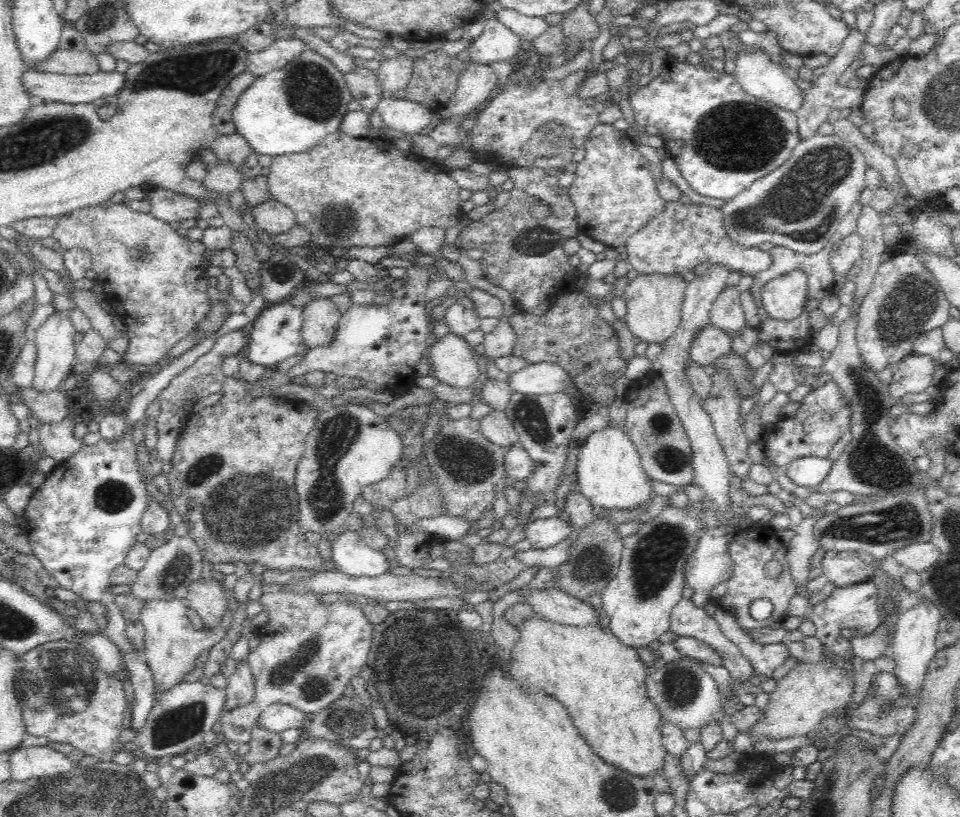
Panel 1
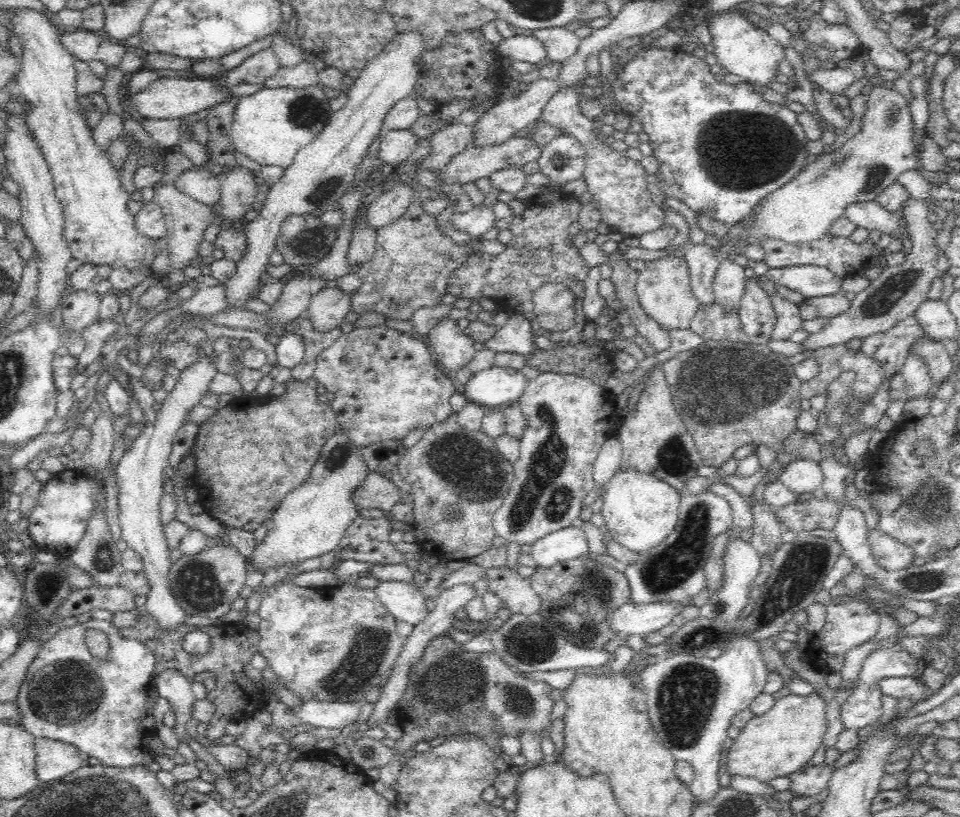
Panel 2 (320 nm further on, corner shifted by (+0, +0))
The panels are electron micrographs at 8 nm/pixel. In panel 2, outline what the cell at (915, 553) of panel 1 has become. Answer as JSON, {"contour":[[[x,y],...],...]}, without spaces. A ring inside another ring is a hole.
{"contour":[[[878,527],[867,532],[867,541],[874,562],[887,572],[904,570],[910,567],[915,559],[912,549]]]}

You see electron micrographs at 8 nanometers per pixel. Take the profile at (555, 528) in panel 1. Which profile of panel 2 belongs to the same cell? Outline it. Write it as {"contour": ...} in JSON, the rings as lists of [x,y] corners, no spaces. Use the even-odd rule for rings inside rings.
{"contour":[[[568,527],[541,538],[532,546],[532,558],[540,568],[552,568],[566,560],[589,556],[589,548],[582,529]]]}

